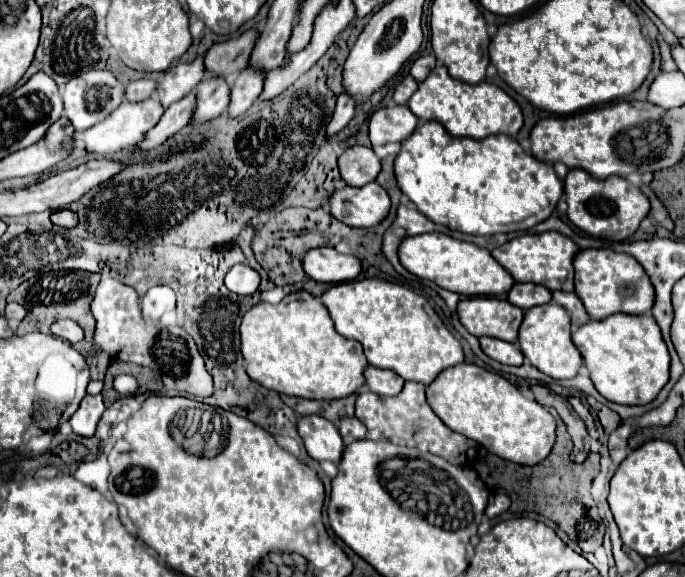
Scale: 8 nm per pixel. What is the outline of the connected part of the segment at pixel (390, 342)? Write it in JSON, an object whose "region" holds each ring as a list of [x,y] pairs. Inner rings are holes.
{"region":[[[379,278],[333,284],[323,296],[335,330],[361,342],[371,366],[389,368],[403,380],[431,384],[439,372],[465,360],[461,342],[449,332],[425,296]]]}

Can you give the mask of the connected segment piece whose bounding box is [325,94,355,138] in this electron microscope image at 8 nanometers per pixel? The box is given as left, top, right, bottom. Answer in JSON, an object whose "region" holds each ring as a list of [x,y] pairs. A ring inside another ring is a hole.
{"region":[[[339,96],[339,100],[337,100],[337,106],[335,106],[335,110],[333,110],[333,114],[331,114],[331,120],[329,120],[329,124],[327,124],[327,138],[331,138],[331,136],[335,136],[335,134],[339,134],[347,124],[349,124],[349,120],[355,116],[355,104],[351,104],[351,100],[347,100],[347,96]]]}

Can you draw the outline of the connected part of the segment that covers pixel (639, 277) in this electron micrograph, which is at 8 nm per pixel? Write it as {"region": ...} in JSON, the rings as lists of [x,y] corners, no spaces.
{"region":[[[589,248],[581,250],[575,256],[575,292],[585,304],[587,314],[593,320],[605,320],[611,314],[647,314],[655,302],[655,288],[643,270],[643,266],[631,256],[623,252],[615,252],[609,248]]]}

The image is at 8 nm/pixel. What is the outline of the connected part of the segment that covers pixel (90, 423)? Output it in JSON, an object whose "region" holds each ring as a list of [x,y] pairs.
{"region":[[[101,394],[97,396],[85,396],[77,408],[77,412],[71,416],[69,424],[73,428],[75,434],[79,436],[85,436],[85,438],[91,438],[95,434],[95,428],[101,420],[101,414],[103,414],[105,406],[103,406],[103,398]]]}

